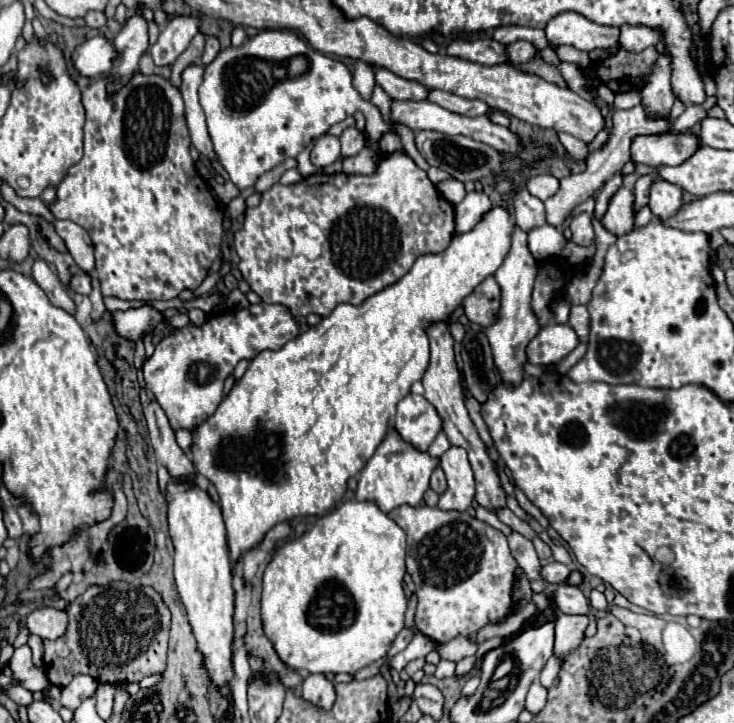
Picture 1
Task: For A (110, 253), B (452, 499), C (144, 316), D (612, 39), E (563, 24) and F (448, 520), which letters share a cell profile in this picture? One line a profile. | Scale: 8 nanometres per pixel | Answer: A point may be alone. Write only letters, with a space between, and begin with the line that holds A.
A
B
C
D E
F

